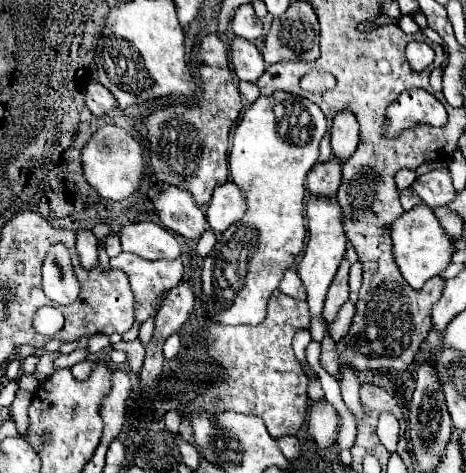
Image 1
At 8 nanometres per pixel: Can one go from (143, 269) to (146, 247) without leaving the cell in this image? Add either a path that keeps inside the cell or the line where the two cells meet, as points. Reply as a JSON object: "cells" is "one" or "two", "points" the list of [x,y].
{"cells":"two","points":[[123,251],[136,254],[140,256],[140,258],[144,258],[146,260],[151,261],[163,259],[175,260],[176,258],[181,257]]}

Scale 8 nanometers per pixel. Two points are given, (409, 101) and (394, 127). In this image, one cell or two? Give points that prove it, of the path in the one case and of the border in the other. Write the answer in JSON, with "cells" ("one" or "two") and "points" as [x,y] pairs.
{"cells":"one","points":[[400,114]]}

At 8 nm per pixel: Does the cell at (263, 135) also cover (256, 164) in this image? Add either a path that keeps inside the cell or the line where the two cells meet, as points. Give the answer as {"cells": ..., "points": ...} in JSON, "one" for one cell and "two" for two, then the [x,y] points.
{"cells":"one","points":[[259,150]]}

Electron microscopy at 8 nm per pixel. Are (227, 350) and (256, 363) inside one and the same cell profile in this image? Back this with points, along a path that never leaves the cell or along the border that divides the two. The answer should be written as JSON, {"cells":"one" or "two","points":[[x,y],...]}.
{"cells":"one","points":[[242,356]]}

